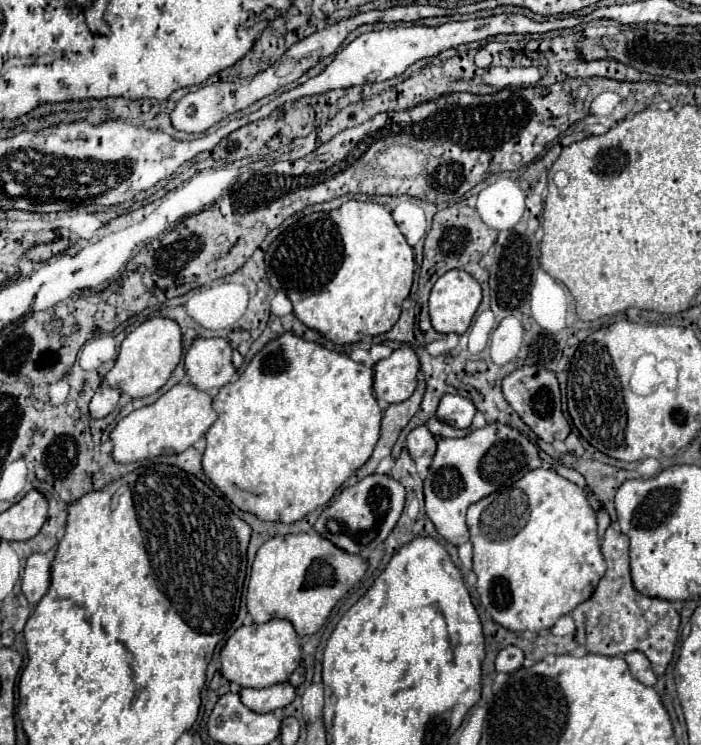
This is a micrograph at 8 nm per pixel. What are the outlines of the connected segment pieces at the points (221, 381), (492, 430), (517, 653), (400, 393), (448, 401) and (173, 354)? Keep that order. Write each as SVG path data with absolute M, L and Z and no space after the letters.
M196 338L184 358L186 374L204 392L222 388L234 380L232 348L224 338Z
M486 424L464 438L442 438L424 480L426 514L440 536L444 536L450 544L460 546L470 540L466 528L468 506L500 488L512 486L512 482L518 482L524 474L536 468L540 468L538 448L524 434L506 424Z
M506 646L496 656L496 670L510 674L510 672L518 670L522 666L522 662L524 662L524 652L518 646Z
M410 346L394 350L390 358L384 358L374 366L376 398L388 404L398 404L408 400L416 390L418 370L420 370L420 360Z
M444 394L436 412L440 422L450 424L454 428L468 428L472 424L474 414L476 414L474 402L460 394Z
M150 318L134 328L122 342L118 360L106 376L106 384L118 388L130 398L144 398L158 392L182 360L182 330L172 318Z

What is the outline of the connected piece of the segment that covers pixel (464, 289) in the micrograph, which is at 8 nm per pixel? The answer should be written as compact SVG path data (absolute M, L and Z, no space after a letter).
M450 270L430 292L430 320L440 334L464 334L482 300L476 278L464 270Z

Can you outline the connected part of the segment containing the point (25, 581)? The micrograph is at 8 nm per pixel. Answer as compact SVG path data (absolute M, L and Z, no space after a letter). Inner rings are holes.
M32 554L22 574L22 592L34 606L42 600L50 586L50 560L44 554Z

